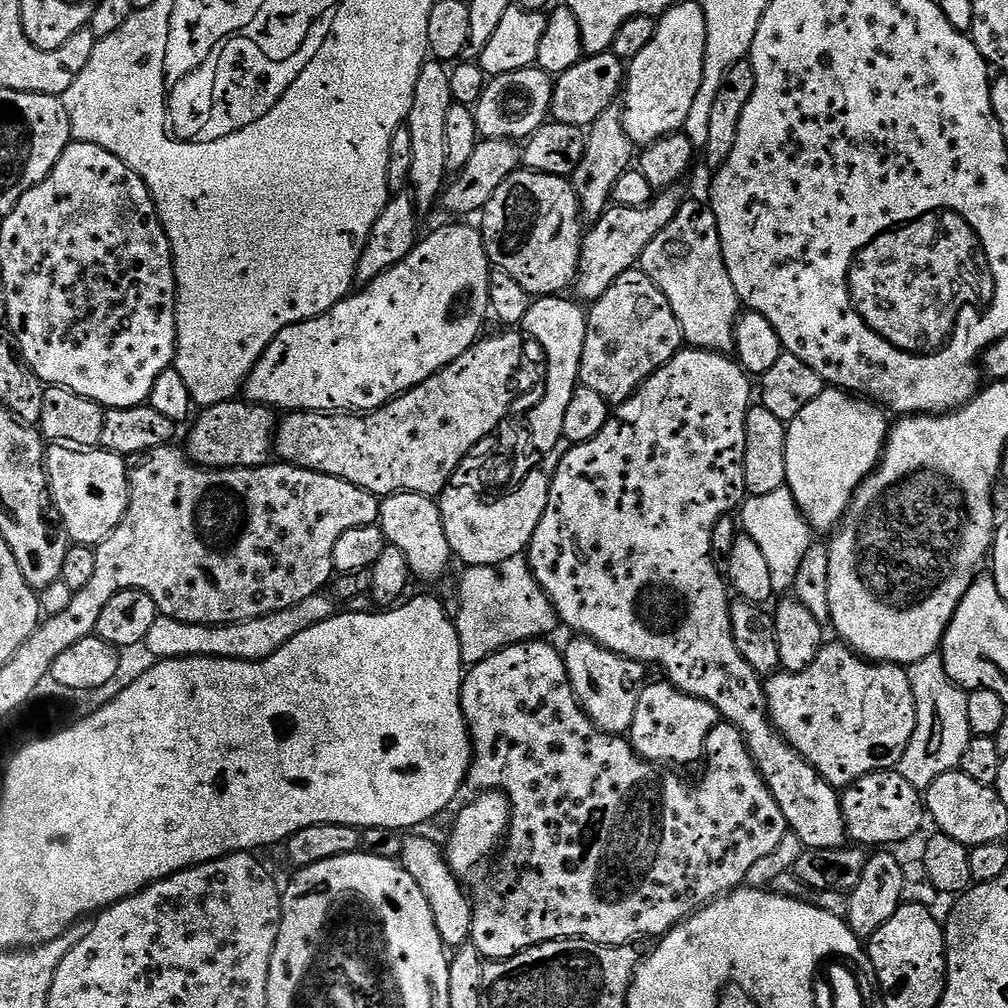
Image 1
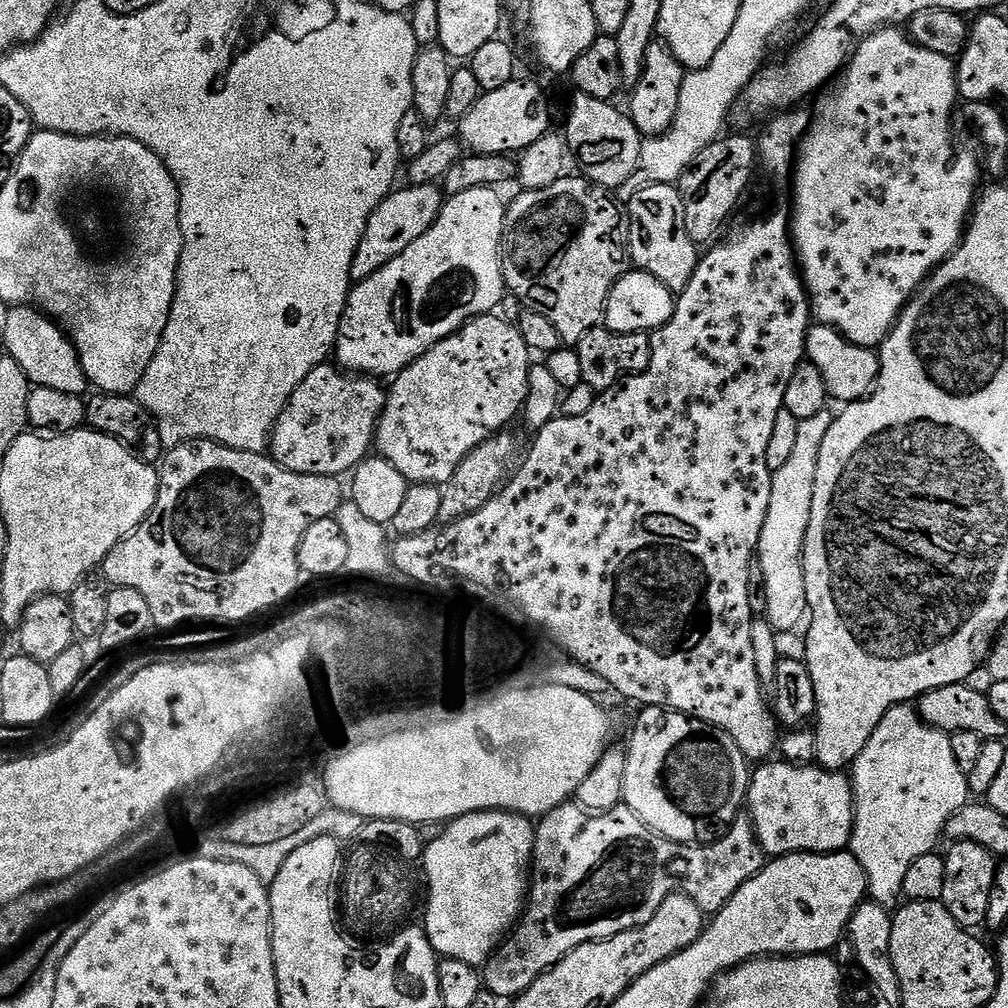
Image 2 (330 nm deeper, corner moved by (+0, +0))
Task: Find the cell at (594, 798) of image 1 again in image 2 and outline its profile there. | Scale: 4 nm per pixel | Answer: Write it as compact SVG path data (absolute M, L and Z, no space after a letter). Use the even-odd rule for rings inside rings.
M575 802L559 804L554 810L550 810L546 815L539 817L536 824L536 841L532 851L527 907L525 907L511 935L501 943L500 947L493 952L492 957L482 965L483 987L501 1001L508 999L508 1001L511 1001L513 998L521 996L543 972L555 966L560 959L566 954L570 954L578 946L590 944L593 940L608 940L612 936L617 936L626 930L637 928L646 922L650 922L650 918L654 918L654 914L662 906L665 898L671 896L673 892L686 893L690 898L694 898L694 902L698 902L698 906L704 913L715 914L720 911L722 906L726 906L726 902L730 902L730 898L734 898L734 894L742 885L750 882L750 878L754 878L764 869L765 863L766 857L756 840L756 830L752 827L751 819L748 818L738 818L715 842L707 846L693 846L690 844L676 844L673 840L668 840L665 836L658 835L654 830L650 830L650 826L646 826L642 822L642 818L638 818L638 814L634 814L634 810L630 810L626 806L611 808L608 812L589 814Z

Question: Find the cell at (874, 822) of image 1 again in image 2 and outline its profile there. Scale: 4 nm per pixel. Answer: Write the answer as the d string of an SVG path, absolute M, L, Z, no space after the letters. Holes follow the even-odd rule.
M764 762L751 773L746 797L746 812L756 830L756 840L765 857L793 854L831 854L843 852L852 843L852 819L856 809L852 803L852 781L844 772L828 772L810 764Z

